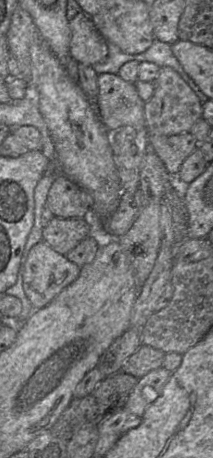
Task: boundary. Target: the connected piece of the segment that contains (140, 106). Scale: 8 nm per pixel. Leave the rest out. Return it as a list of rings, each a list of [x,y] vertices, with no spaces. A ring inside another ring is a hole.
[[[103,73],[98,75],[97,85],[94,107],[108,131],[124,126],[145,128],[145,102],[138,95],[135,83],[124,81],[118,74]]]

